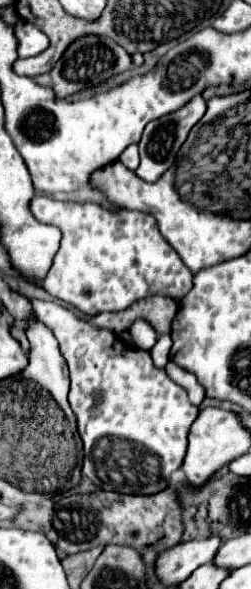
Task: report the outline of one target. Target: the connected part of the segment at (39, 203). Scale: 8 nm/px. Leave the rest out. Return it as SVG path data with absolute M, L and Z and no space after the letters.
M35 196L31 212L39 222L57 226L63 234L55 262L41 286L87 316L119 312L135 300L153 294L181 298L193 284L191 270L185 268L177 252L161 236L151 214L111 212L97 204L59 202L49 196Z

